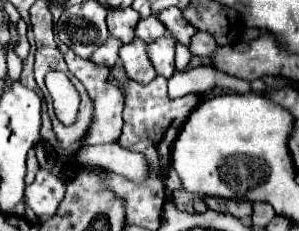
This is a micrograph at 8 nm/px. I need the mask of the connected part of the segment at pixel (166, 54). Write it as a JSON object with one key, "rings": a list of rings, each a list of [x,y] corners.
{"rings":[[[163,35],[155,43],[149,43],[147,47],[155,71],[167,79],[175,73],[175,43],[177,41],[173,35]]]}

